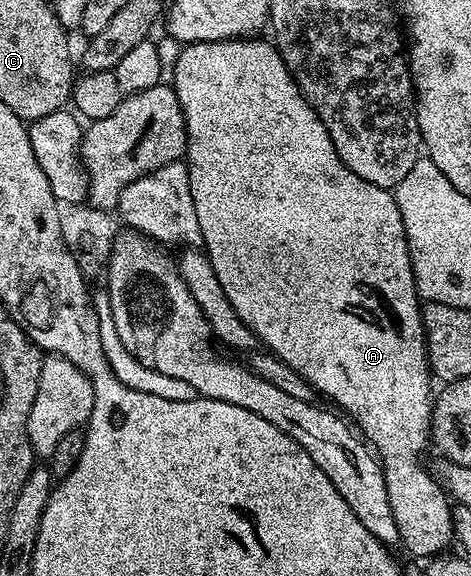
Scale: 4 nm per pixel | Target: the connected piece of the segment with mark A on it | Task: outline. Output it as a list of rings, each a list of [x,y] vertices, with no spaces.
[[[237,37],[229,41],[187,43],[180,48],[175,64],[173,88],[185,115],[185,164],[189,171],[189,191],[193,191],[193,207],[197,207],[197,223],[201,223],[203,249],[209,263],[213,263],[221,291],[225,291],[229,303],[233,303],[233,311],[237,311],[239,318],[255,332],[258,344],[272,357],[279,358],[301,374],[316,394],[324,393],[329,400],[336,401],[340,405],[338,408],[353,422],[354,428],[373,446],[383,467],[385,491],[389,491],[389,507],[393,507],[393,519],[397,523],[402,548],[407,548],[415,557],[430,559],[442,554],[447,544],[452,544],[453,505],[443,488],[431,478],[425,465],[419,462],[419,456],[429,449],[433,374],[427,364],[427,335],[423,331],[421,298],[415,289],[405,223],[392,190],[377,187],[361,179],[361,175],[353,175],[353,171],[345,167],[333,147],[333,139],[329,139],[329,131],[325,131],[325,123],[321,123],[311,104],[303,97],[279,50],[270,40],[259,40],[263,39]]]

